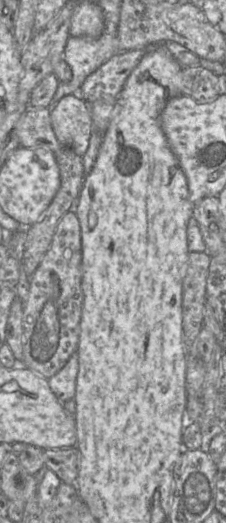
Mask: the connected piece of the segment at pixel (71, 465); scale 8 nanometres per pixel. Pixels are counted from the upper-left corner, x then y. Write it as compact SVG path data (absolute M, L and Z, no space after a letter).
M77 447L47 449L44 451L45 466L62 482L75 484L80 468L81 453Z

